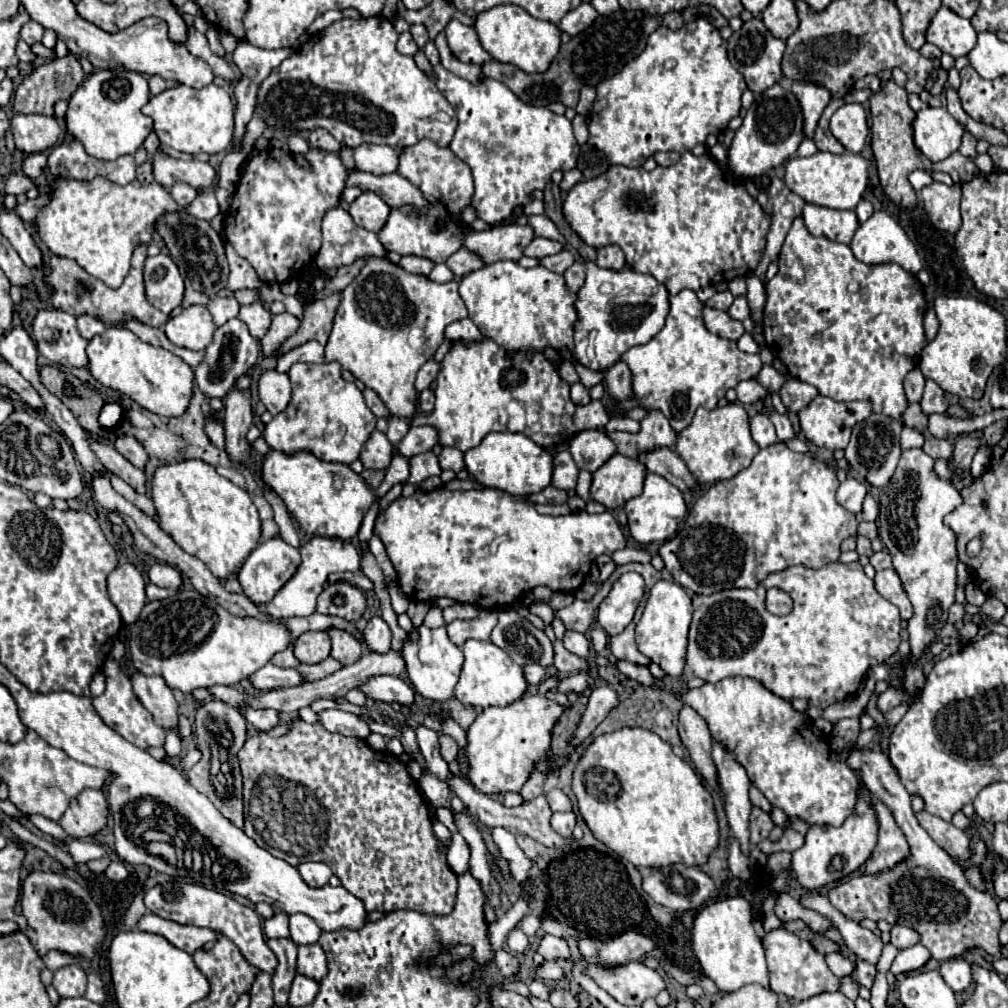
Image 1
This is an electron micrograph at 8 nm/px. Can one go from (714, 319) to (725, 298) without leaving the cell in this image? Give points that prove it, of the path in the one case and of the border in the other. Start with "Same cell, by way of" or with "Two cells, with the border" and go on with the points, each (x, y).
Two cells, with the border (705, 305), (709, 306), (710, 308), (715, 308), (716, 310), (727, 311)

